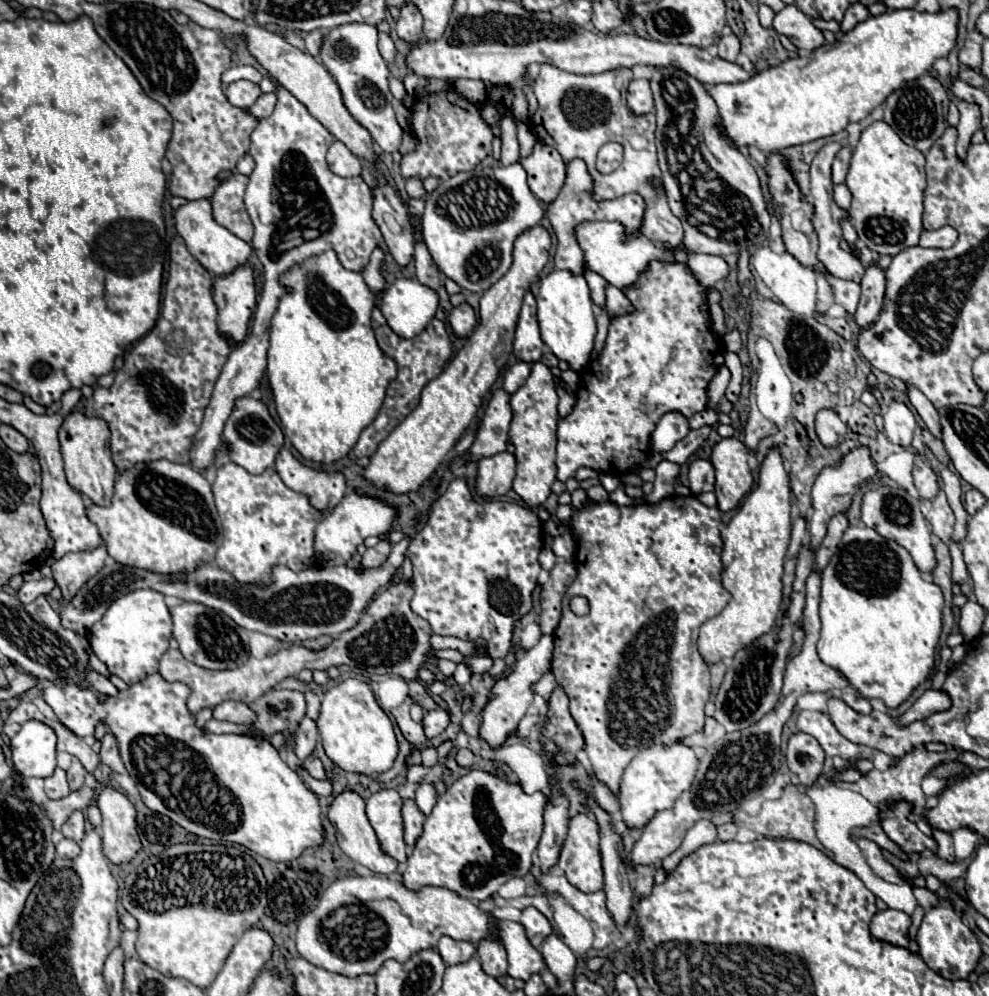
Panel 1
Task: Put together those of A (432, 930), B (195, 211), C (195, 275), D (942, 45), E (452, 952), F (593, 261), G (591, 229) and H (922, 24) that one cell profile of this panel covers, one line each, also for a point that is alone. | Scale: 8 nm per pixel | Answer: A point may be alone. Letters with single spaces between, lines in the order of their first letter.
A
B
C
D H
E
F G

